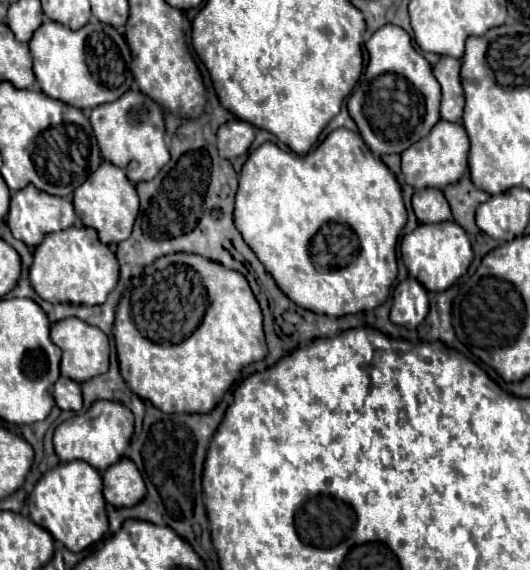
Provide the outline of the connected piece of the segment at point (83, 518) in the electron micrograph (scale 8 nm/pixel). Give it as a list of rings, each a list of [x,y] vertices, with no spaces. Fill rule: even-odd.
[[[81,460],[59,464],[57,468],[43,474],[27,498],[27,508],[31,520],[37,526],[49,530],[51,536],[65,544],[65,548],[71,552],[81,552],[101,540],[109,526],[101,474]]]

